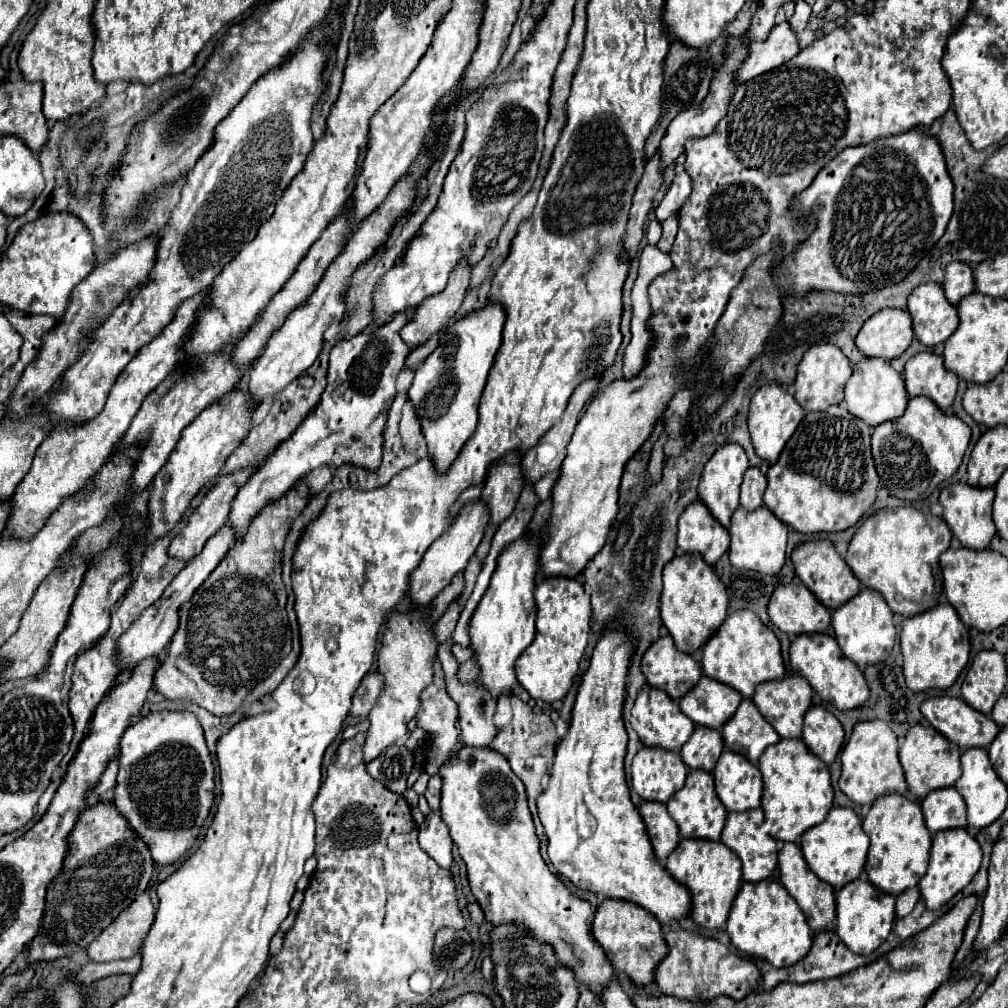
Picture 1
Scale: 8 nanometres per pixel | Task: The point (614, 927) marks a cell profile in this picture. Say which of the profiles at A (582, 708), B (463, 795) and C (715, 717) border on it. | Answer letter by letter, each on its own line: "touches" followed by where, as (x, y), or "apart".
A: touches (635, 904)
B: touches (601, 945)
C: apart

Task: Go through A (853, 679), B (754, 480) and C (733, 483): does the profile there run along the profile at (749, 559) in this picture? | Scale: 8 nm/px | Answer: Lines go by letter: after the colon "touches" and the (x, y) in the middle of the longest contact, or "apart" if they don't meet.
A: apart
B: touches (750, 510)
C: touches (731, 517)

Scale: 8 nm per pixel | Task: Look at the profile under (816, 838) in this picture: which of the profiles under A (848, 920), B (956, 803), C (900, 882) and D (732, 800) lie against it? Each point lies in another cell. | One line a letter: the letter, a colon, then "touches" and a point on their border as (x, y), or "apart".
A: touches (849, 882)
B: apart
C: touches (868, 846)
D: apart

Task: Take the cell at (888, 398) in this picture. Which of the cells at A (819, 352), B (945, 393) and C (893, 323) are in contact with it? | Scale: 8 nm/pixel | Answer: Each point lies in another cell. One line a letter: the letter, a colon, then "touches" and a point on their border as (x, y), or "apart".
A: touches (846, 382)
B: touches (904, 385)
C: touches (879, 357)

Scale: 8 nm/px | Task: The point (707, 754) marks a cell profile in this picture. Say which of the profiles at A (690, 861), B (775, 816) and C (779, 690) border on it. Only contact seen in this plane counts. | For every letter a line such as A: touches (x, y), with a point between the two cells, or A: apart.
A: apart
B: apart
C: apart

